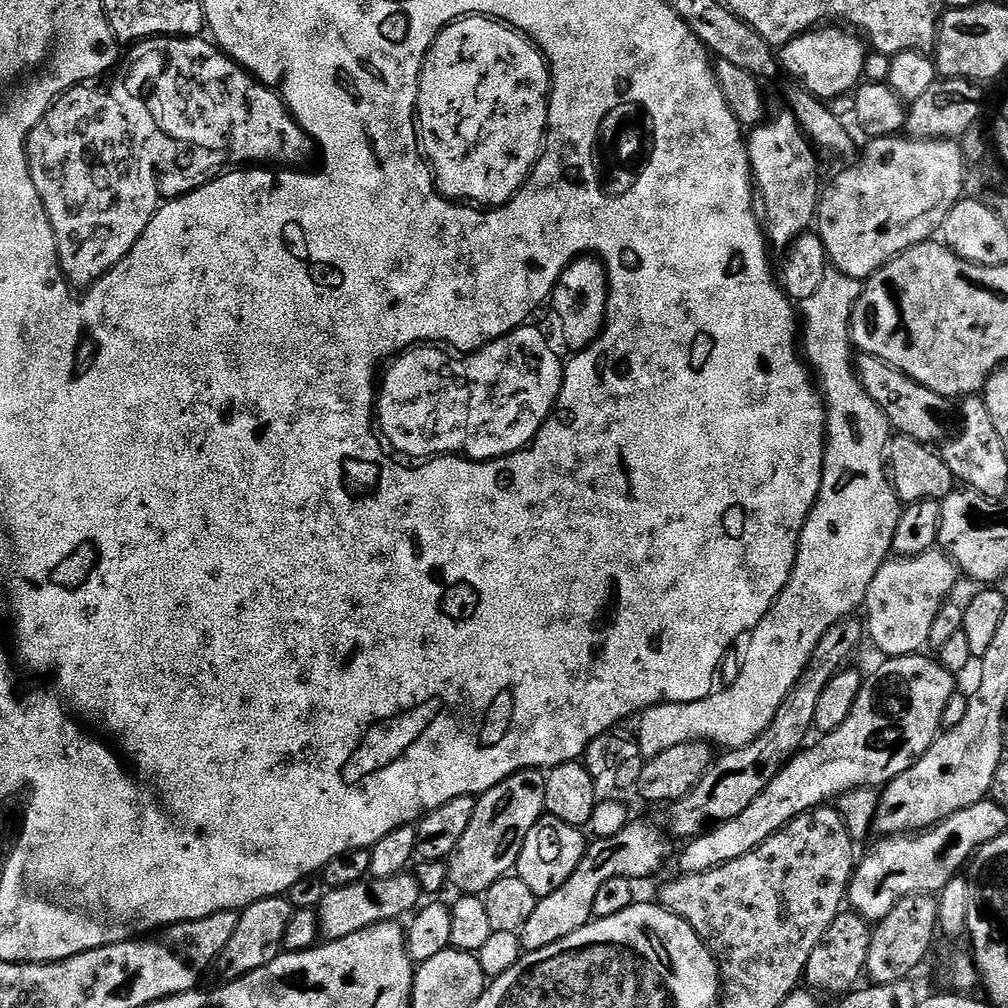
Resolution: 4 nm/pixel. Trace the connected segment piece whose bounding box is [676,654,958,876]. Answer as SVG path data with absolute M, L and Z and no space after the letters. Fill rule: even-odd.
M928 654L914 656L894 656L883 661L884 665L877 670L876 676L869 675L865 679L862 690L858 694L858 702L854 702L854 710L850 710L850 718L838 726L838 730L821 735L820 741L807 750L801 750L784 765L784 769L738 814L738 818L730 818L717 828L711 828L706 834L689 839L688 844L680 852L676 864L683 875L702 874L706 870L714 870L726 862L734 862L734 858L742 858L742 854L750 854L766 838L770 838L776 832L781 832L790 821L798 818L804 812L810 812L813 808L831 805L839 801L841 796L853 792L856 788L879 789L889 784L898 774L910 770L910 766L936 740L942 731L942 714L946 714L946 702L950 702L952 696L957 695L957 677L947 672L939 659L932 660Z

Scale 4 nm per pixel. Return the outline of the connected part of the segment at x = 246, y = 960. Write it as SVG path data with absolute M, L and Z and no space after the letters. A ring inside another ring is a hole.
M271 896L243 909L233 937L230 942L226 942L226 946L216 958L214 973L216 972L217 978L220 979L217 981L221 985L233 984L235 980L241 980L246 974L274 962L274 958L282 955L286 926L290 926L293 911L292 903L284 896Z

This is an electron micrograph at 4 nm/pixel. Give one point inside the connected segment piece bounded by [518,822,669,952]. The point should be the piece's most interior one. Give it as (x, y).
(637, 851)

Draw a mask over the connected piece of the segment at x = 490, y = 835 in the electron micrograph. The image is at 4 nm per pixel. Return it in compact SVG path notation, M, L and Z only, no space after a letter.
M535 768L515 772L479 797L474 818L470 818L470 826L466 826L462 842L458 842L456 851L447 861L451 887L461 888L459 891L464 894L482 894L494 886L498 878L509 875L522 854L526 834L530 834L530 830L541 823L545 815L545 802L546 776Z

